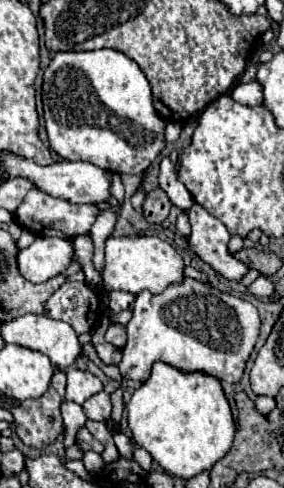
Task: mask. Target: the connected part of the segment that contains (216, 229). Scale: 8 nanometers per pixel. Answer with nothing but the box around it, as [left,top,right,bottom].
[182,207,248,281]

